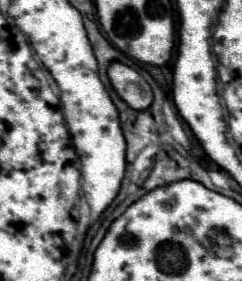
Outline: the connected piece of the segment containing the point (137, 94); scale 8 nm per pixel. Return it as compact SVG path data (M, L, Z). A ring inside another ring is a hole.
M111 63L109 65L109 79L117 95L135 111L149 109L153 101L153 91L149 83L129 65L123 63Z

